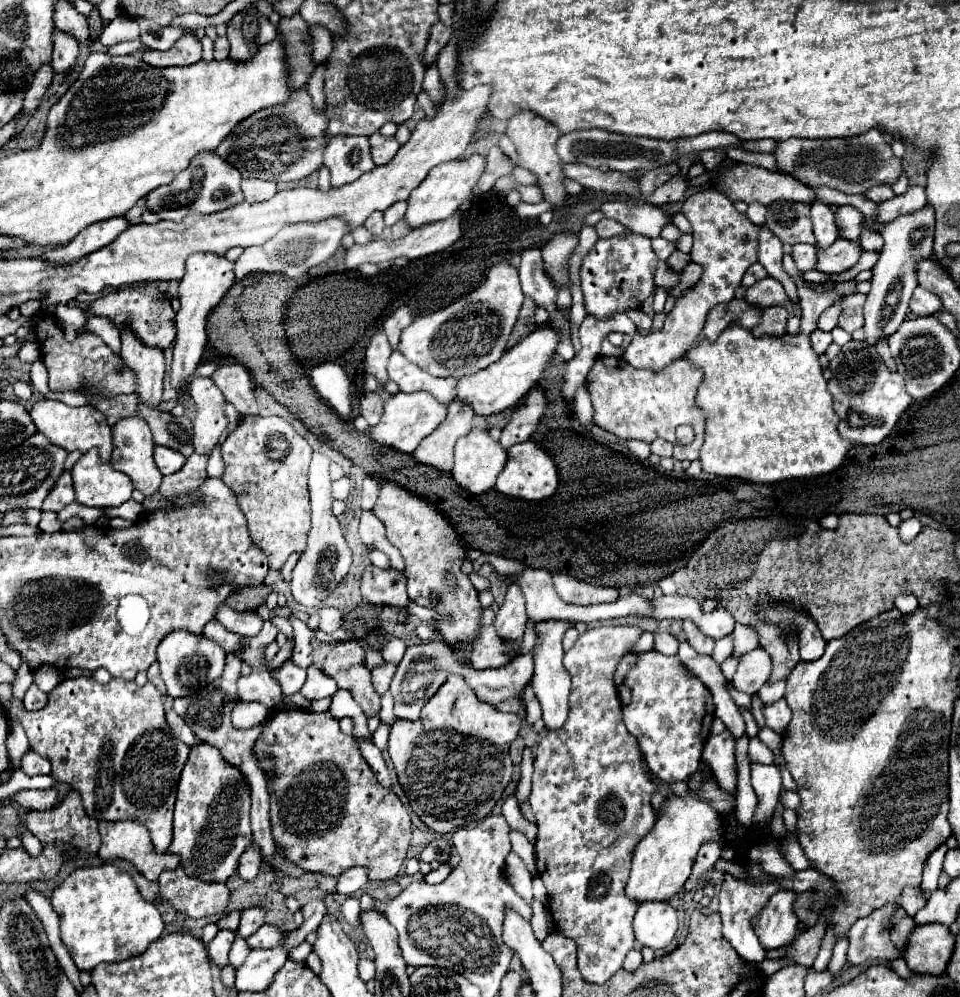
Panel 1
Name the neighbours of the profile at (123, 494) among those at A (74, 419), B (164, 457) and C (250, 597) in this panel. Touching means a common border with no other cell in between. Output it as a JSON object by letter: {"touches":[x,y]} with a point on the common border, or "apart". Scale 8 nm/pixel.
{"A":{"touches":[97,454]},"B":"apart","C":"apart"}

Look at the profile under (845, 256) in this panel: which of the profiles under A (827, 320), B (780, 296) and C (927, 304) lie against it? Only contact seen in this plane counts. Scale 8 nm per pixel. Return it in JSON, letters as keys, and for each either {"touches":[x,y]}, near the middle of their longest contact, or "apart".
{"A":"apart","B":"apart","C":"apart"}

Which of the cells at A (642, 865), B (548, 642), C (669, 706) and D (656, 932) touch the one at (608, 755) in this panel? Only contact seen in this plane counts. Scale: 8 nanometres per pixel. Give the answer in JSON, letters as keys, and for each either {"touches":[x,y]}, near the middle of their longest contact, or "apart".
{"A":{"touches":[630,861]},"B":{"touches":[568,696]},"C":{"touches":[633,736]},"D":{"touches":[632,921]}}

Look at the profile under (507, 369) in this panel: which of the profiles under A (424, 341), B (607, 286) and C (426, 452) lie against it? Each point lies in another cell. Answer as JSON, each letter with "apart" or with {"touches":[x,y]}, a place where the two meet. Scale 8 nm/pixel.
{"A":{"touches":[485,367]},"B":"apart","C":{"touches":[466,404]}}

